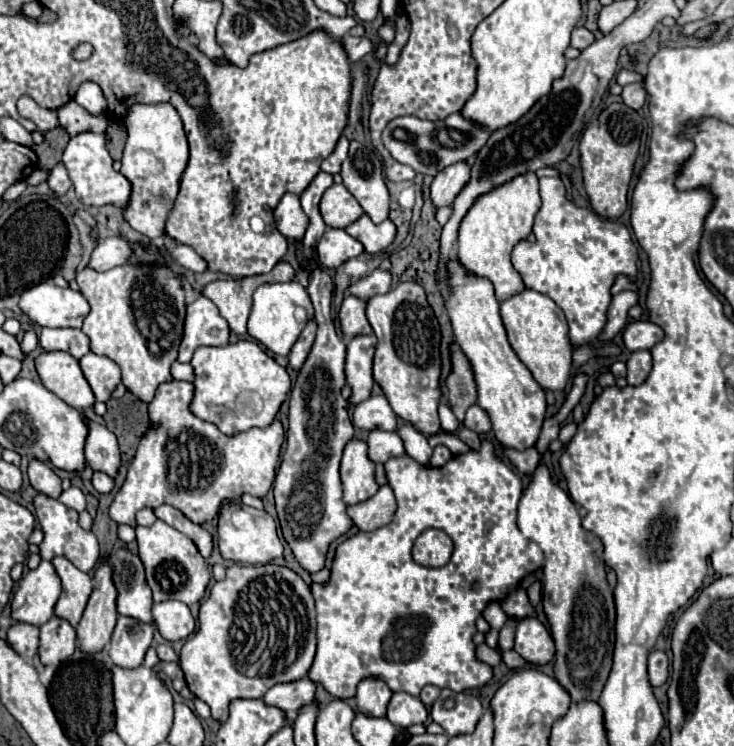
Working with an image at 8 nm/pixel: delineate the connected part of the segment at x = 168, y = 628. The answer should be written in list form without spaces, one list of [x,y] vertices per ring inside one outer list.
[[[168,600],[162,604],[154,604],[152,608],[154,624],[164,640],[176,642],[184,640],[194,632],[194,618],[190,614],[190,608],[178,600]]]

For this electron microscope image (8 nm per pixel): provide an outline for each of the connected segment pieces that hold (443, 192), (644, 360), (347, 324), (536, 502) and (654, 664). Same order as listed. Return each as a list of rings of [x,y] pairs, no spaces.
[[[458,162],[442,170],[430,184],[430,200],[434,208],[450,206],[468,178],[470,178],[470,166],[466,162]]]
[[[638,350],[632,352],[630,358],[626,360],[626,382],[630,386],[642,384],[652,368],[652,356],[648,350]]]
[[[356,296],[344,298],[340,314],[338,314],[344,336],[350,336],[350,338],[368,336],[372,332],[368,320],[366,320],[366,314],[364,314],[364,308],[366,308],[364,300],[358,300]]]
[[[540,464],[534,472],[532,482],[524,490],[518,504],[518,528],[520,532],[534,540],[544,552],[544,580],[542,580],[542,606],[550,624],[550,634],[556,642],[556,660],[554,660],[554,678],[570,694],[572,702],[598,702],[602,688],[608,680],[612,668],[612,650],[614,650],[614,598],[612,588],[606,582],[604,562],[602,562],[602,544],[598,538],[586,534],[580,526],[580,514],[570,496],[550,480],[550,472]]]
[[[652,650],[648,654],[648,676],[652,686],[660,686],[668,678],[668,656],[660,650]]]

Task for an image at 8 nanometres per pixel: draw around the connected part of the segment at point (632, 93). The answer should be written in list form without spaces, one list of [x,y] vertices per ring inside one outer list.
[[[636,82],[636,84],[628,84],[622,88],[622,100],[626,106],[634,108],[634,110],[640,110],[646,102],[646,90],[644,90],[644,84],[642,82]]]

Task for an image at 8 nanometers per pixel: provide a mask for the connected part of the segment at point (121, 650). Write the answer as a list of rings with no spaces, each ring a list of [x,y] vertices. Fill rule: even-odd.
[[[118,616],[108,654],[120,668],[138,668],[144,662],[144,654],[152,642],[154,626],[134,620],[130,616]]]

